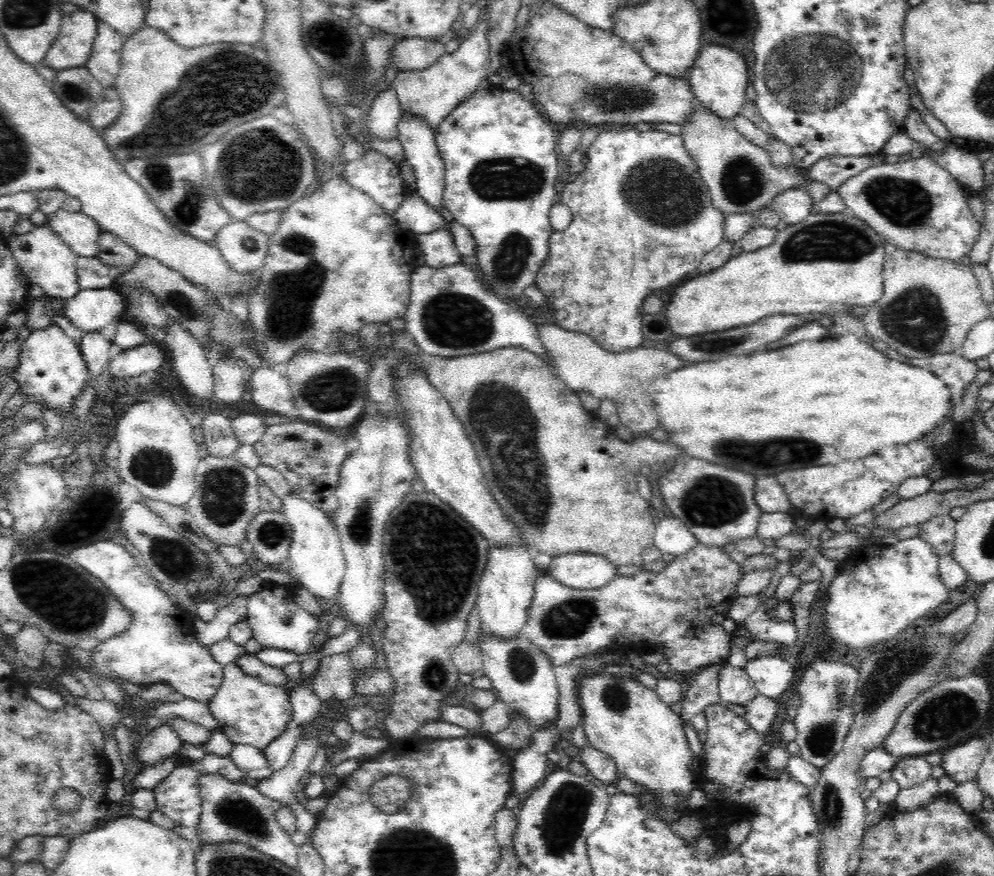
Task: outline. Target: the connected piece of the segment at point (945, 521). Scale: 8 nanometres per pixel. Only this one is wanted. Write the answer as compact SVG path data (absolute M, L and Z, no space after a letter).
M949 515L932 517L919 526L920 532L917 536L924 539L926 543L930 543L934 553L941 557L952 553L955 524L956 521Z

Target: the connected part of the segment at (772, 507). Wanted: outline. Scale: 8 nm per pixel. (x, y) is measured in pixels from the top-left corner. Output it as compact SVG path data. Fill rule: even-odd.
M758 476L755 489L756 505L764 513L784 512L791 507L790 500L774 476Z

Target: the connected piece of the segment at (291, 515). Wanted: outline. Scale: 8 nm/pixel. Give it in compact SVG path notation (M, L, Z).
M290 490L289 496L283 500L283 516L292 527L292 542L290 542L289 556L282 564L287 567L289 574L296 578L316 599L337 608L336 595L339 594L342 578L346 572L346 561L341 549L340 535L333 523L331 514L315 508L302 496Z

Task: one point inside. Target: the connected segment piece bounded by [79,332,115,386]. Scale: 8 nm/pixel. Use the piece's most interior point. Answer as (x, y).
(96, 350)

